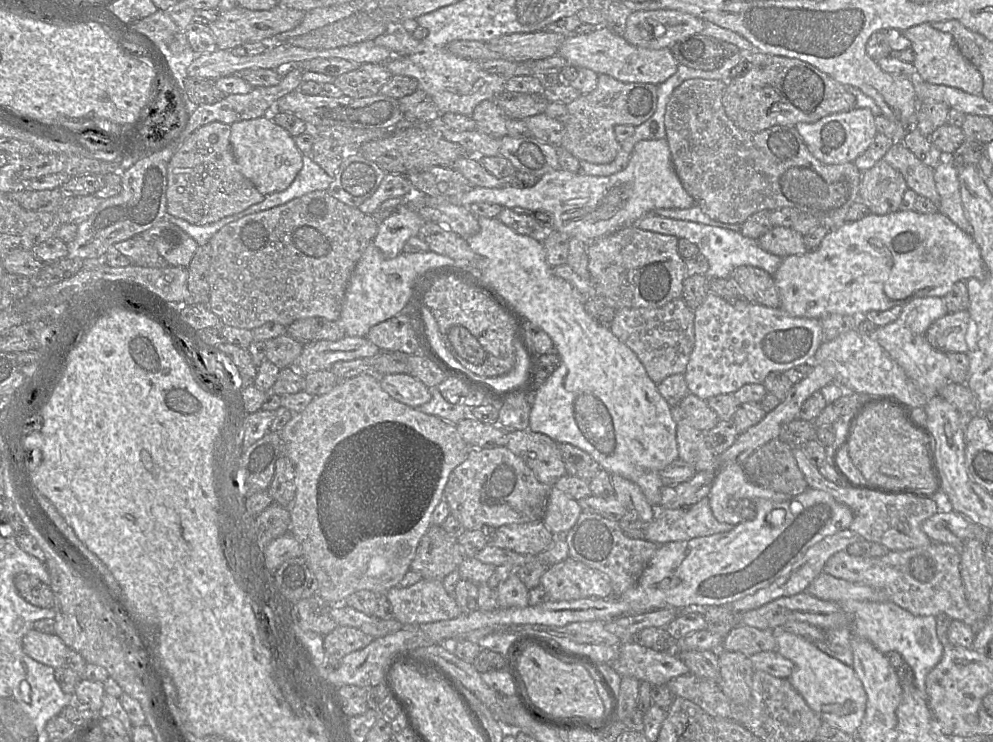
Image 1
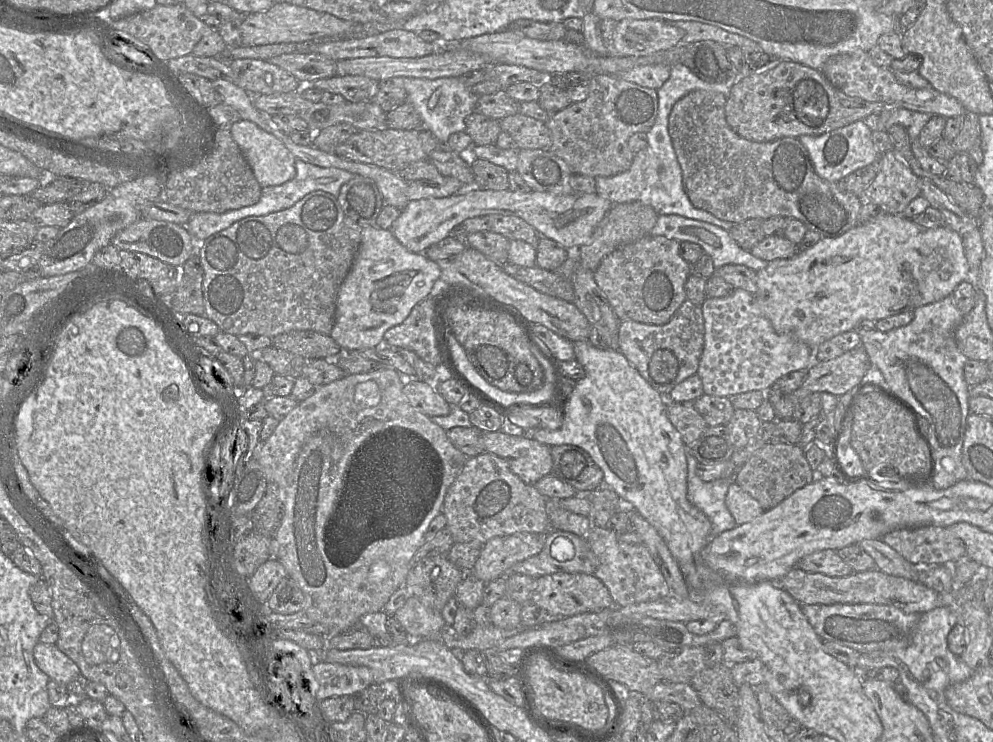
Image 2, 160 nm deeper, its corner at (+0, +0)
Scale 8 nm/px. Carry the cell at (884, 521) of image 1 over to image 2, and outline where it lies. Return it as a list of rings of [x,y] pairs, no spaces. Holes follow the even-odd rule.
[[[921,526],[892,531],[881,541],[918,567],[952,565],[966,559],[963,541],[939,526]]]

